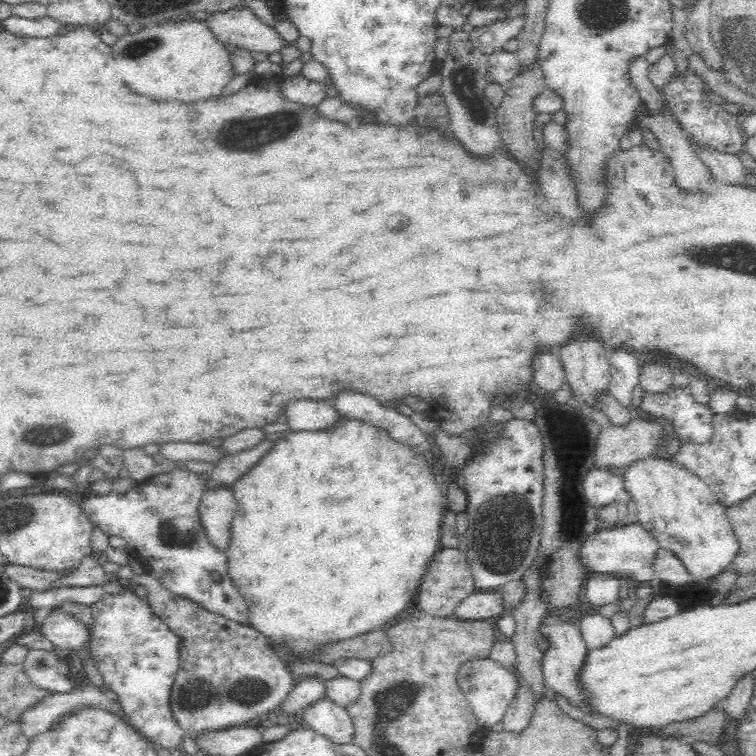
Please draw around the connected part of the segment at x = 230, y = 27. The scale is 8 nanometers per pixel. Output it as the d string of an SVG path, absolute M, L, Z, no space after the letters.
M245 4L224 12L209 14L207 21L221 41L243 46L252 52L282 52L283 48L291 44L280 34L262 22L250 7Z

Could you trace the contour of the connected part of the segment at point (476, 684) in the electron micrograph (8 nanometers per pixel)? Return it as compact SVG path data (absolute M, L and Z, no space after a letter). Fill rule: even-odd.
M492 658L464 664L460 670L459 682L472 705L478 724L485 730L501 722L508 707L515 703L515 698L519 695L519 689L523 685L515 672L504 669Z

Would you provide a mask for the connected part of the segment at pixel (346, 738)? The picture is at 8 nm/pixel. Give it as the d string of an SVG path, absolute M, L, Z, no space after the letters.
M325 700L314 703L302 717L314 732L328 737L333 744L356 742L356 727L346 708Z

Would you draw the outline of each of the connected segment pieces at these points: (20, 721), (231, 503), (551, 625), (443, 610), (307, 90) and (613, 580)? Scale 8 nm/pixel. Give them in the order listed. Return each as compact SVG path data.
M90 683L66 694L52 693L26 710L22 710L16 718L6 719L6 724L16 725L21 736L30 740L37 733L55 726L62 716L74 712L80 704L98 704L124 716L117 696L112 691L101 691Z
M210 485L201 498L199 517L208 540L222 551L228 546L231 524L238 508L233 492L224 486Z
M550 613L542 621L540 632L547 636L550 648L544 659L544 677L548 685L556 694L566 698L572 706L580 708L590 716L600 715L599 705L595 704L595 692L588 689L588 682L584 682L584 666L588 664L587 656L590 654L588 646L582 637L582 632L575 621L560 621L557 614Z
M440 548L425 568L414 606L432 616L451 617L455 609L476 590L474 573L467 553L457 548Z
M302 73L284 79L284 96L290 100L298 100L302 104L320 104L324 98L328 98L329 88L331 87L325 80L308 80Z
M591 572L585 582L585 594L595 609L616 602L621 591L622 580L604 573Z

